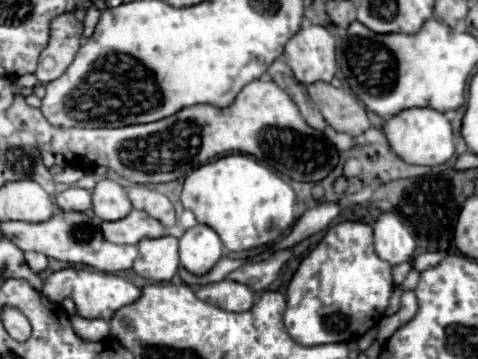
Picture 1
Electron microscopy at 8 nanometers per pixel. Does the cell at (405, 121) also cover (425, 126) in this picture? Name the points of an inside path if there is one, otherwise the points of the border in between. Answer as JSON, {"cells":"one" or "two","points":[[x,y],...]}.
{"cells":"one","points":[[417,115]]}

